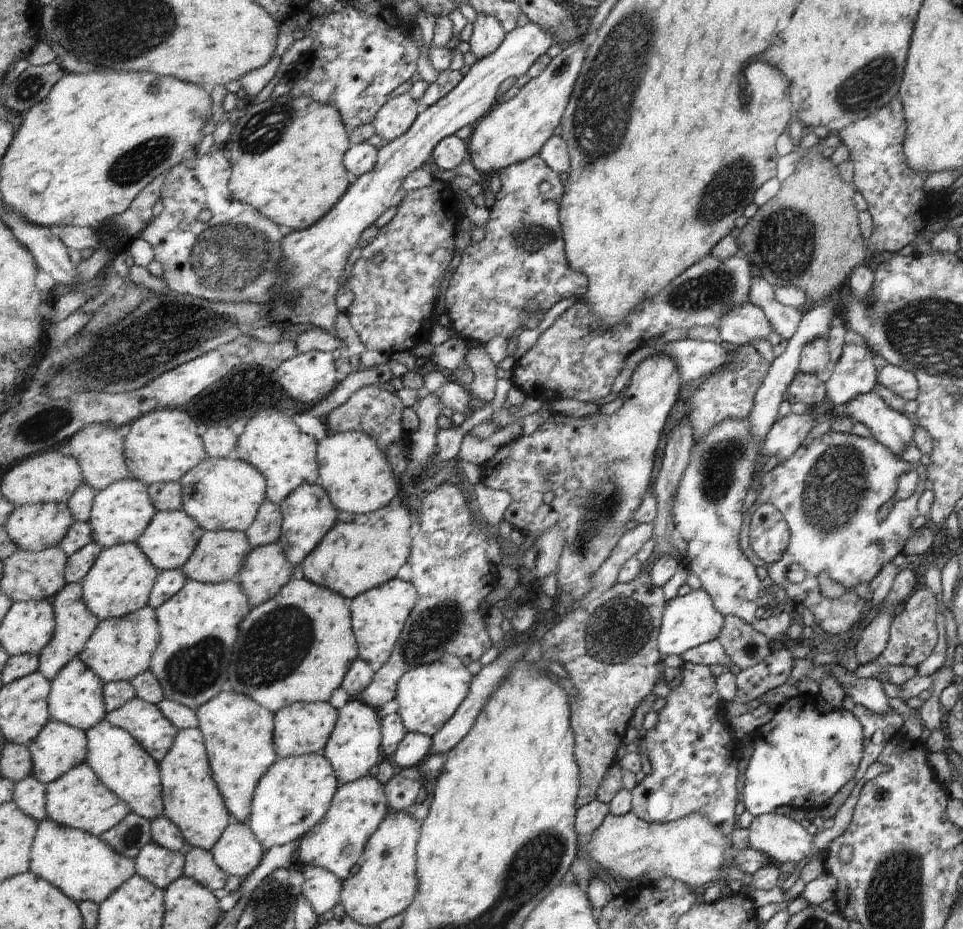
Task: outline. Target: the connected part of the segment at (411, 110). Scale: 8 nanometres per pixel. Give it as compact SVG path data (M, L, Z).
M407 92L390 99L381 108L372 126L384 143L391 143L407 134L426 109Z

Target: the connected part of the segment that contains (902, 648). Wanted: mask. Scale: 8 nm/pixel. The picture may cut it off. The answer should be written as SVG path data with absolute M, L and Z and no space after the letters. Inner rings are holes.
M919 588L900 605L900 609L891 620L888 640L885 649L881 652L882 664L916 668L931 654L937 641L935 624L937 600L934 595L929 589Z

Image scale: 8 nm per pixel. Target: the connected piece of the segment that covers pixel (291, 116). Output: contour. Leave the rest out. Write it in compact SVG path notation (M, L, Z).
M289 93L277 99L269 98L255 106L249 105L242 114L236 117L232 140L226 145L227 154L232 162L232 176L229 182L229 189L232 190L233 197L240 202L251 205L262 216L268 217L272 222L275 222L287 231L303 231L312 228L339 203L339 200L348 192L354 179L344 166L345 154L352 148L353 144L348 136L350 128L343 126L343 122L344 118L337 111L337 108L334 108L332 105L320 104L308 97L291 97Z

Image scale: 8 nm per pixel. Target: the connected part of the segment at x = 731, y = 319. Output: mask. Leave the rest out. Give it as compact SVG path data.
M753 304L733 307L721 318L717 331L721 341L731 346L747 345L754 341L767 341L771 326L763 312Z

